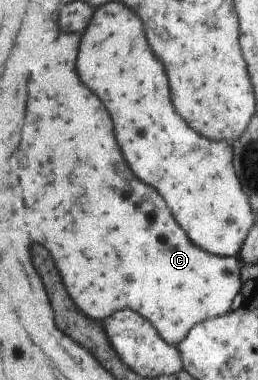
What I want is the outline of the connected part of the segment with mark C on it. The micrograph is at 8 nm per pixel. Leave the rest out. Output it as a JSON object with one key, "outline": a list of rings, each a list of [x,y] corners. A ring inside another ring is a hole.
{"outline":[[[62,33],[44,61],[42,71],[32,75],[32,101],[28,121],[24,123],[22,149],[30,173],[18,179],[18,191],[22,187],[24,197],[32,195],[30,199],[36,203],[38,235],[44,235],[46,247],[60,257],[60,269],[79,309],[102,322],[121,310],[135,310],[152,321],[165,341],[178,347],[194,325],[228,313],[242,287],[240,263],[231,256],[210,255],[192,243],[160,191],[136,177],[122,153],[108,107],[80,79],[78,55],[83,37],[84,33]],[[56,209],[80,209],[80,213],[76,213],[76,219],[70,219],[70,215],[62,217],[68,227],[56,229],[56,225],[60,225]]]}

